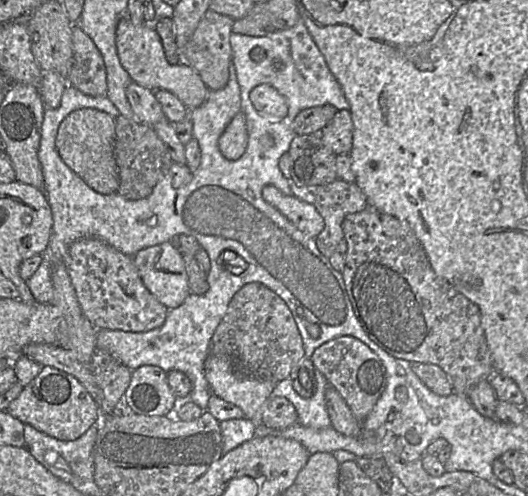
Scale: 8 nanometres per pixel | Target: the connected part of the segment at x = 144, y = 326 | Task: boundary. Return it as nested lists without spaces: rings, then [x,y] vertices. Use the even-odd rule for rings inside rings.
[[[84,238],[70,246],[67,266],[83,314],[97,330],[148,332],[165,322],[169,309],[145,287],[132,256],[99,239]]]

